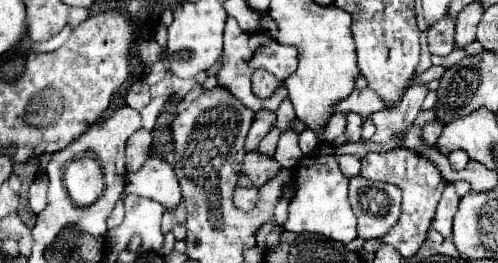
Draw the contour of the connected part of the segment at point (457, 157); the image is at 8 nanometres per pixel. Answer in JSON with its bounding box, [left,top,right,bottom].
[448,151,470,171]

